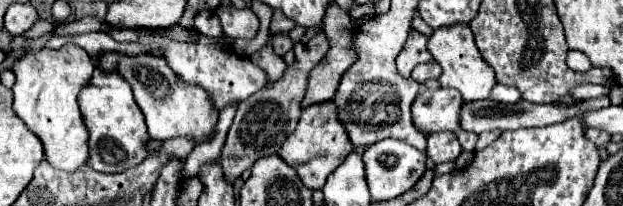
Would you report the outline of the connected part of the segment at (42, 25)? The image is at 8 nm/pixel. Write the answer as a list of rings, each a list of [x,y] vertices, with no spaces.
[[[39,19],[30,29],[30,31],[27,31],[25,33],[25,36],[28,38],[38,38],[43,36],[44,34],[47,34],[48,32],[52,32],[55,28],[55,23],[44,20],[44,19]]]

